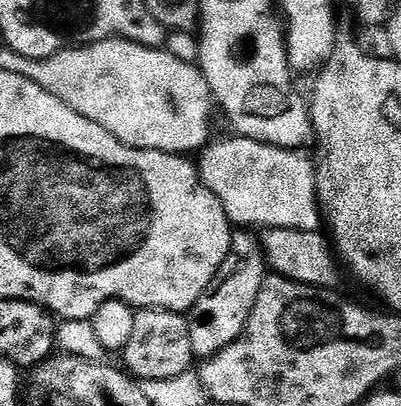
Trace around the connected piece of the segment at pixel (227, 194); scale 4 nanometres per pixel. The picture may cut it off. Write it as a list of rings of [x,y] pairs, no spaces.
[[[235,139],[209,143],[198,156],[202,182],[216,195],[218,202],[222,202],[233,225],[248,230],[297,228],[303,232],[321,231],[317,165],[312,165],[296,150],[275,148],[257,140]]]

